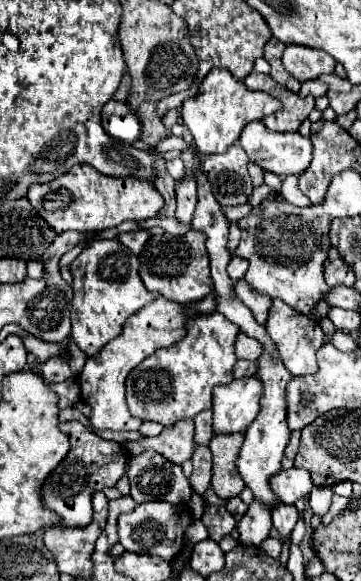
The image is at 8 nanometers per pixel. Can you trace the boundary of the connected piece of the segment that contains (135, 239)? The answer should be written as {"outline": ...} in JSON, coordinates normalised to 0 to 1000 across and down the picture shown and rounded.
{"outline":[[[377,396],[377,399],[327,403],[327,413],[332,413],[343,423],[355,423],[366,434],[377,434],[377,437],[393,434],[399,420],[410,417],[410,410],[416,410],[416,399],[410,399],[410,396]]]}

